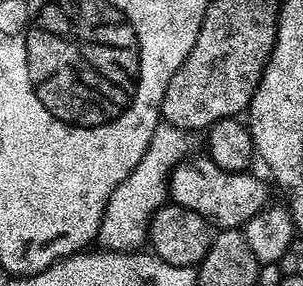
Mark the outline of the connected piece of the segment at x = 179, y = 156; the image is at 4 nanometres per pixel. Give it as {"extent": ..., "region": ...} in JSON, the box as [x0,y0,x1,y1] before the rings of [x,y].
{"extent":[97,124,190,252],"region":[[[159,124],[155,128],[151,144],[147,144],[147,152],[143,152],[143,160],[135,164],[127,180],[123,180],[123,184],[119,184],[119,188],[115,188],[115,192],[111,192],[107,200],[107,208],[103,212],[103,220],[97,233],[97,242],[104,249],[137,252],[146,245],[149,222],[153,214],[167,202],[169,174],[190,153],[189,138],[186,131],[174,126]]]}

